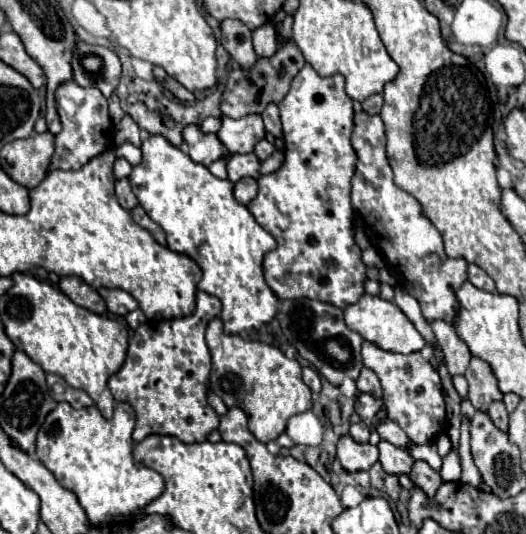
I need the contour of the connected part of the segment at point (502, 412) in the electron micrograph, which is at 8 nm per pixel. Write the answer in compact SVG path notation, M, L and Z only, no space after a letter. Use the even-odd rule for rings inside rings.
M496 401L496 403L490 405L488 417L492 419L492 423L494 423L500 431L508 431L508 411L506 411L506 407L504 407L502 401Z

